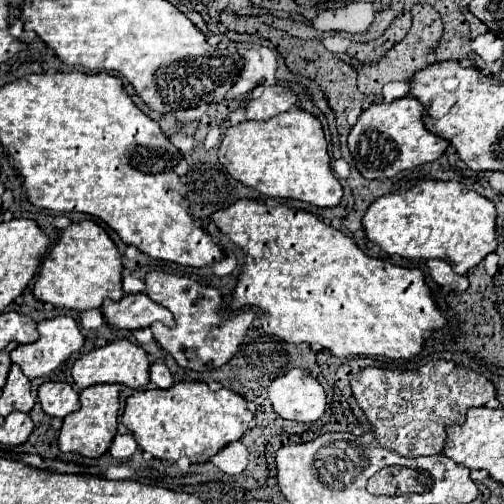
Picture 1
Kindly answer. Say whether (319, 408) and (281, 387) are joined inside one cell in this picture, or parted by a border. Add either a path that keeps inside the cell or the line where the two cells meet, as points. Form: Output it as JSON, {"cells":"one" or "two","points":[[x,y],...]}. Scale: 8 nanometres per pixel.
{"cells":"one","points":[[318,406]]}

